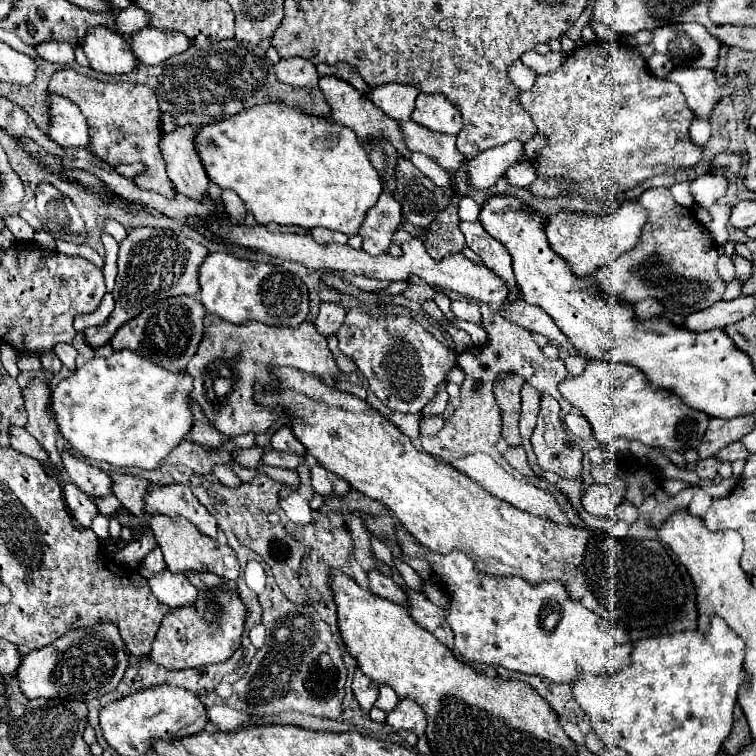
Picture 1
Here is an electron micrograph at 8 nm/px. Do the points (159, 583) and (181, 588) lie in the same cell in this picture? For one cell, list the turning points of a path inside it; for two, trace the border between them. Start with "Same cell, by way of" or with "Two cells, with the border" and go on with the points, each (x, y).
Same cell, by way of (170, 585)

